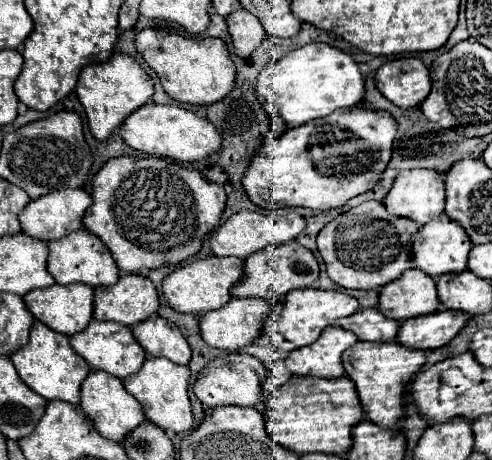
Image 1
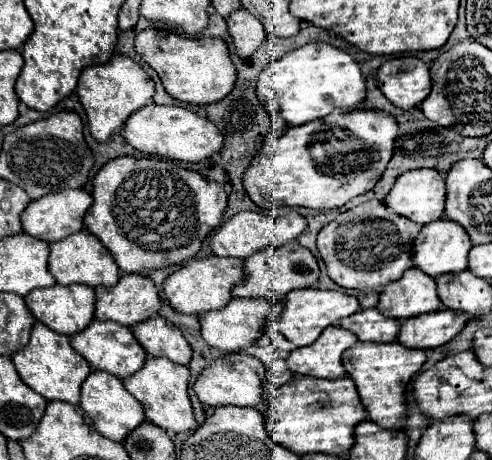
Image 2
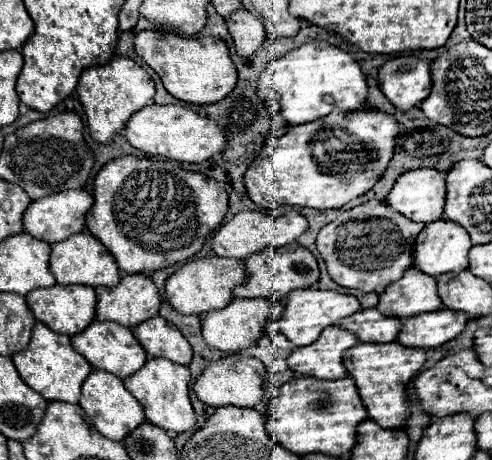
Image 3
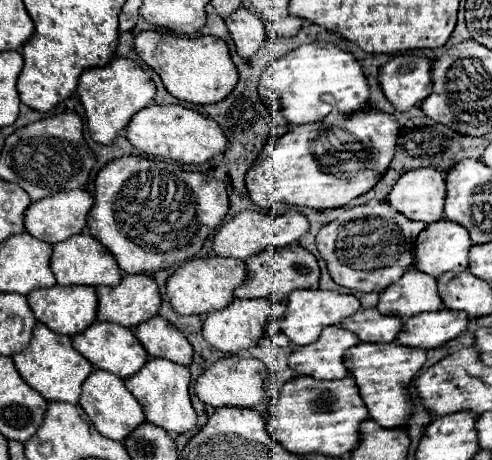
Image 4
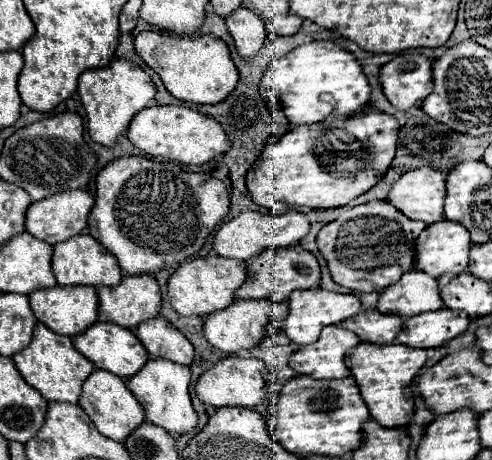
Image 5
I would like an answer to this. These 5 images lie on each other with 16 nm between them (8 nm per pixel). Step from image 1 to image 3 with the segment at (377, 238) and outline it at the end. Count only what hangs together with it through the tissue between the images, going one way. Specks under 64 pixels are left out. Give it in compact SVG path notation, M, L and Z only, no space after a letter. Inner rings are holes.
M368 200L326 224L318 232L316 246L326 262L330 278L338 286L356 288L360 292L382 292L388 284L400 280L402 274L412 268L414 238L422 228L424 224L396 214L386 202Z

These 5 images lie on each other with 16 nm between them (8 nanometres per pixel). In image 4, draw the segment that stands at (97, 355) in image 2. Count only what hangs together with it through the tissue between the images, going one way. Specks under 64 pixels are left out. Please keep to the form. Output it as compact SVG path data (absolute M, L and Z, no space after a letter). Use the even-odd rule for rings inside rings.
M100 320L92 322L84 332L72 336L72 344L94 368L112 372L112 374L120 376L122 380L132 376L134 372L138 372L148 360L144 346L140 346L140 342L132 334L132 330L124 328L120 324L114 324L114 322L100 322Z

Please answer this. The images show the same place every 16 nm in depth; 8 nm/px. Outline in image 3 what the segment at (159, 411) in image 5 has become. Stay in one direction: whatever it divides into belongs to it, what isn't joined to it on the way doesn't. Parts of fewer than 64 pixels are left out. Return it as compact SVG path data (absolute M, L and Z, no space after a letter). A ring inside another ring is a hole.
M148 358L140 372L124 380L124 386L142 404L148 422L164 428L166 432L180 434L196 428L196 416L188 398L188 382L190 382L188 366L180 366L164 358Z

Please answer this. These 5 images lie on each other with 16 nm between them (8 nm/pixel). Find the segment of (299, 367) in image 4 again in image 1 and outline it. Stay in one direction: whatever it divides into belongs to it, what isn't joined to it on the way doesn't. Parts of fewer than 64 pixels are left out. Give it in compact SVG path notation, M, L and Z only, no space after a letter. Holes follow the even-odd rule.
M328 326L320 338L304 348L292 350L286 356L286 368L296 376L318 376L318 378L340 378L344 376L342 352L354 346L358 340L344 328Z

